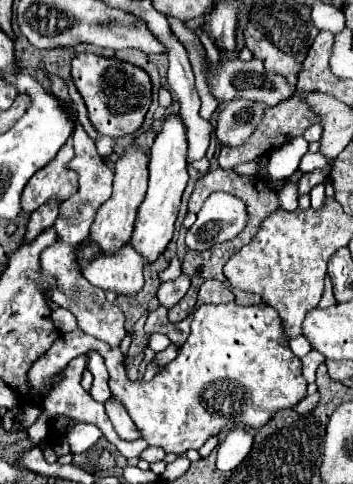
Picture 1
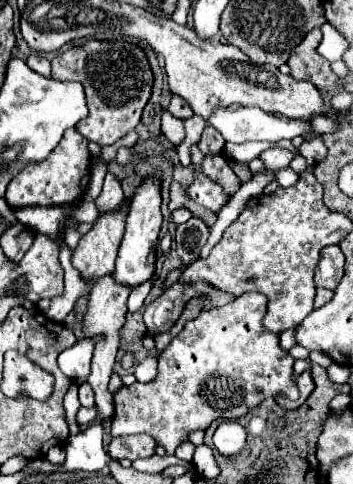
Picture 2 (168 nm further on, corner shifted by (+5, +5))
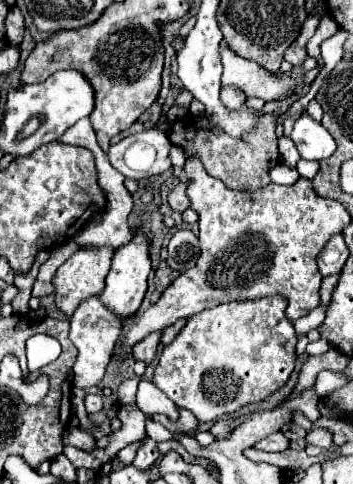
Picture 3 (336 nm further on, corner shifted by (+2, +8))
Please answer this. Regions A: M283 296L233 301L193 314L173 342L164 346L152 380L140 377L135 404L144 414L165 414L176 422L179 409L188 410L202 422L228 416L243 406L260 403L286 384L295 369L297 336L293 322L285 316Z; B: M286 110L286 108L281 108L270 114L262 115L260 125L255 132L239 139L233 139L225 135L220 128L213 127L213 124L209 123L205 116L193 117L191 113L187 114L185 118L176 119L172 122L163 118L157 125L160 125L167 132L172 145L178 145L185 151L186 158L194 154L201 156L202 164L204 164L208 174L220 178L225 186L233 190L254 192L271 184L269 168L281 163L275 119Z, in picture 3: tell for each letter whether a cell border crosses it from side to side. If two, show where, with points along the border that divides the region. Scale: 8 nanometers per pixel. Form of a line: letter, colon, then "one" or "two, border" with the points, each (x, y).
A: two, border (153, 381), (166, 394), (179, 408)
B: one

